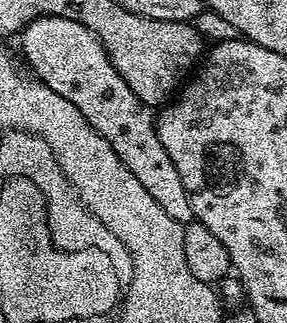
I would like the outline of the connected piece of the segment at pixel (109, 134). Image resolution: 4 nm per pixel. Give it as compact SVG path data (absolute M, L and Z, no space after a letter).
M39 16L25 25L18 33L18 40L27 59L26 67L35 79L49 86L53 94L61 94L65 102L77 106L85 116L85 122L89 122L89 126L113 146L113 154L117 154L125 170L145 186L153 202L157 202L157 206L161 206L161 210L178 224L187 225L194 221L193 206L189 206L189 194L185 194L181 174L177 174L177 166L173 166L169 154L165 154L165 146L161 146L161 138L157 138L156 113L129 90L125 78L121 78L113 62L109 62L98 38L76 20L64 16Z

